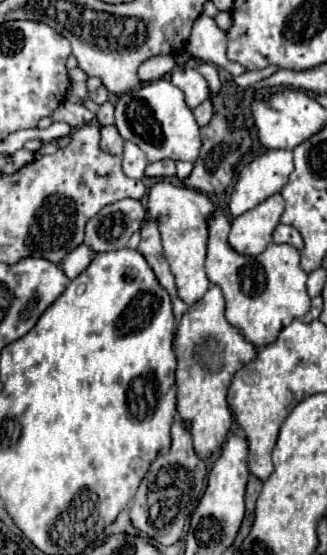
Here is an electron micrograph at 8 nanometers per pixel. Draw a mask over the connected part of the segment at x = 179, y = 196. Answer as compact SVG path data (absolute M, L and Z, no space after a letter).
M161 181L151 187L147 209L149 215L159 223L163 251L169 261L171 273L175 277L179 297L187 305L197 303L197 299L201 299L201 295L205 295L205 291L209 289L209 279L205 275L205 253L209 239L209 217L217 211L213 201L201 191L177 187L169 181Z

